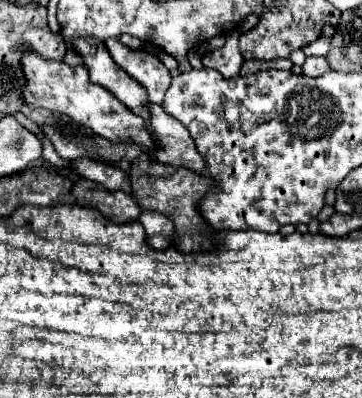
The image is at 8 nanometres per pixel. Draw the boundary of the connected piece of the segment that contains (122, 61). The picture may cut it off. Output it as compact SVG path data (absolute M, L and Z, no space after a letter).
M107 39L105 41L113 61L127 73L131 75L137 83L141 83L147 89L149 101L151 103L161 103L163 95L171 83L169 69L161 63L161 59L145 49L129 49L117 39Z

